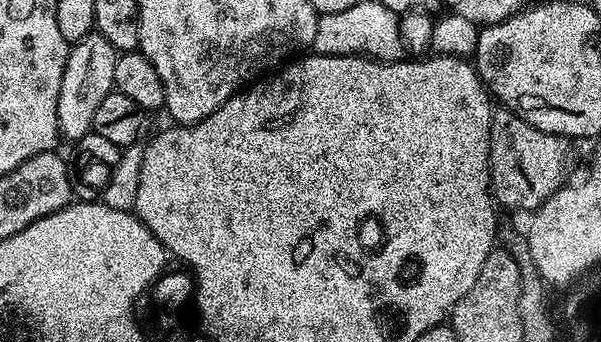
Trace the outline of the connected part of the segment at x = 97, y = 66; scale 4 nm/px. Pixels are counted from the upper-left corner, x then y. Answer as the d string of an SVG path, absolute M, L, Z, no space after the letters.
M99 33L83 36L83 40L72 43L63 72L63 84L59 84L59 108L57 109L57 128L62 139L76 144L93 129L95 112L99 103L108 94L114 93L115 60L119 51Z

